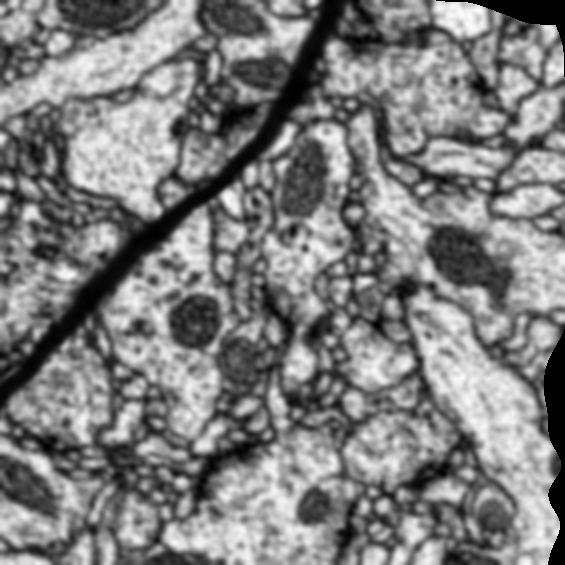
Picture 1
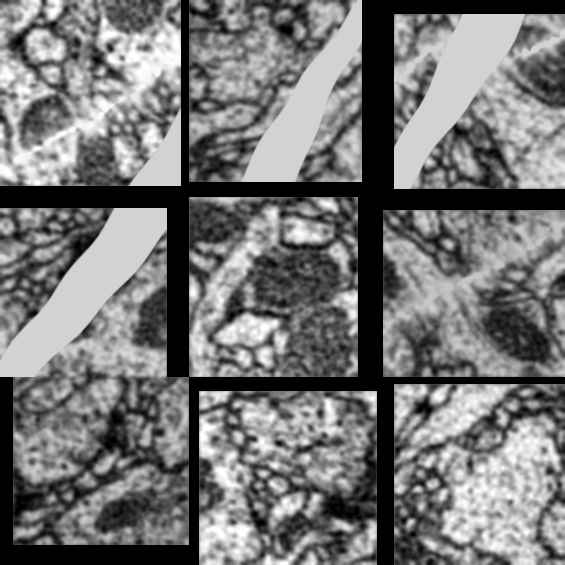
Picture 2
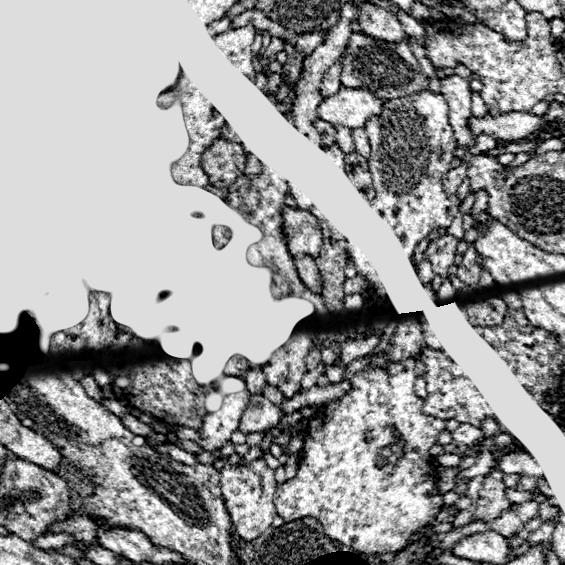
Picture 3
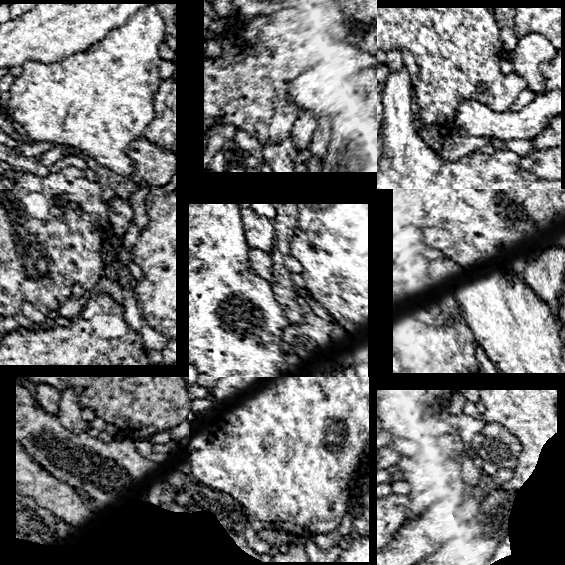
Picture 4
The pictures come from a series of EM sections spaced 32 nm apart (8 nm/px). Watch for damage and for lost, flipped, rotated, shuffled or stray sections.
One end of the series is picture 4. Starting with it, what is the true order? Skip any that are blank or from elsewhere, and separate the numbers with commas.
4, 1, 3, 2

